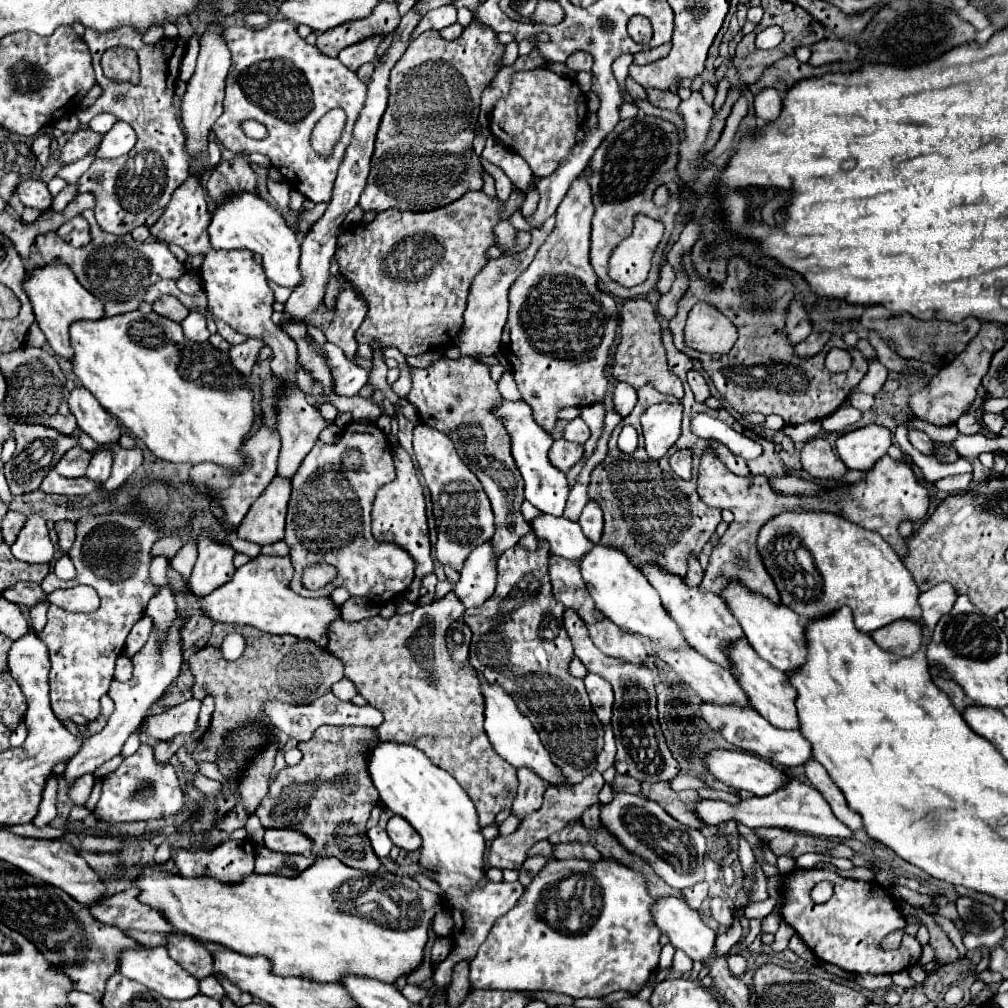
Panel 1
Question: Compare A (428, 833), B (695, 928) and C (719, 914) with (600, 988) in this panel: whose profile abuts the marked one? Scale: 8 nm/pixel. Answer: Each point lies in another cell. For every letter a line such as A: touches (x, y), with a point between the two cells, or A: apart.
A: touches (495, 921)
B: touches (652, 917)
C: apart

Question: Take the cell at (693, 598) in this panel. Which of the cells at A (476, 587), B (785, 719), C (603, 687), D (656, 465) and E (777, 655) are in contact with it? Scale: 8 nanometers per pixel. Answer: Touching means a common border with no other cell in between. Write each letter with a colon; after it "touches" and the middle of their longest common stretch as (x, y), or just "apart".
A: apart
B: touches (725, 653)
C: apart
D: touches (662, 568)
E: touches (732, 614)

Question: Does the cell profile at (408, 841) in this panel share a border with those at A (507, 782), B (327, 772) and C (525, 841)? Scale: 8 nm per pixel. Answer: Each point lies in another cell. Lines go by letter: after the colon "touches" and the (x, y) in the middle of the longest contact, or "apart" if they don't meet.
A: apart
B: apart
C: apart

